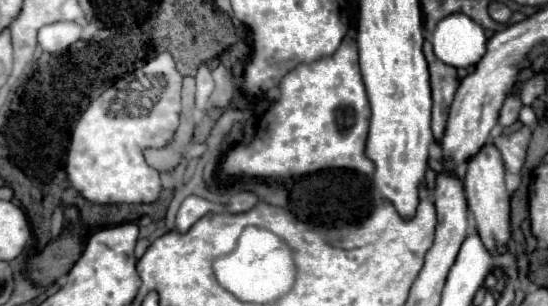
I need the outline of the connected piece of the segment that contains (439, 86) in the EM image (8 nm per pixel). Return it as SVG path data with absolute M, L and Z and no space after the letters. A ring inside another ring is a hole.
M425 40L423 44L423 54L429 64L429 76L431 76L429 82L431 82L431 96L433 96L433 136L435 142L439 144L447 124L447 110L451 108L455 90L459 86L459 78L457 78L457 68L447 66L439 58L435 58L429 40Z

